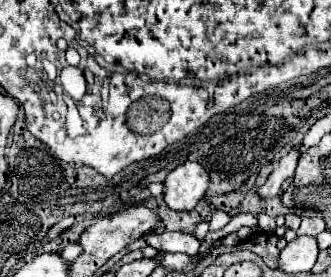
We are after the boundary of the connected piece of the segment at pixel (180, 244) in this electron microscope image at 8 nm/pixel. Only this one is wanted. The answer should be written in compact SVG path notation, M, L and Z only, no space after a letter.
M149 233L147 243L161 253L187 253L191 257L195 257L201 247L201 241L189 233Z

